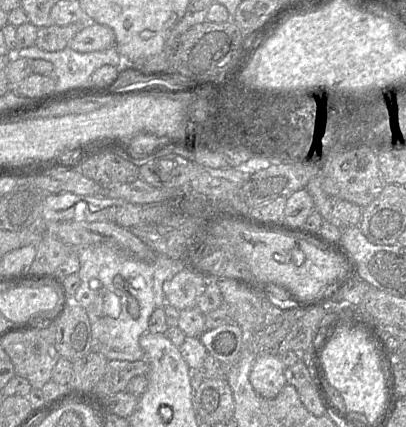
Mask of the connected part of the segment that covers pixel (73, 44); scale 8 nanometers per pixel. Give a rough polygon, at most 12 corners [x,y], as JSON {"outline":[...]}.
{"outline":[[85,22],[68,46],[79,53],[115,47],[107,26]]}

